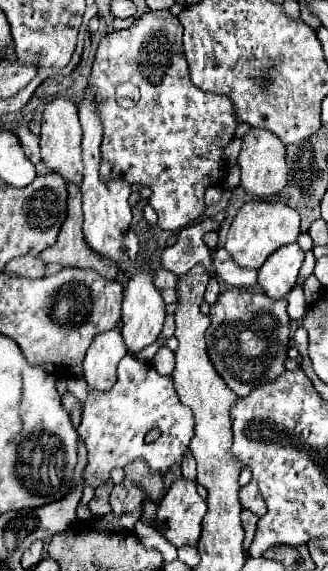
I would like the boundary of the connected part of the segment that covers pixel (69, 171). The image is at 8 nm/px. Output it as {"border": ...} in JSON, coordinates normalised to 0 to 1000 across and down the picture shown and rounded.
{"border":[[[168,172],[137,186],[125,210],[125,280],[149,301],[186,305],[204,319],[247,326],[253,280],[247,280],[247,217],[235,203],[235,186],[204,172]]]}

